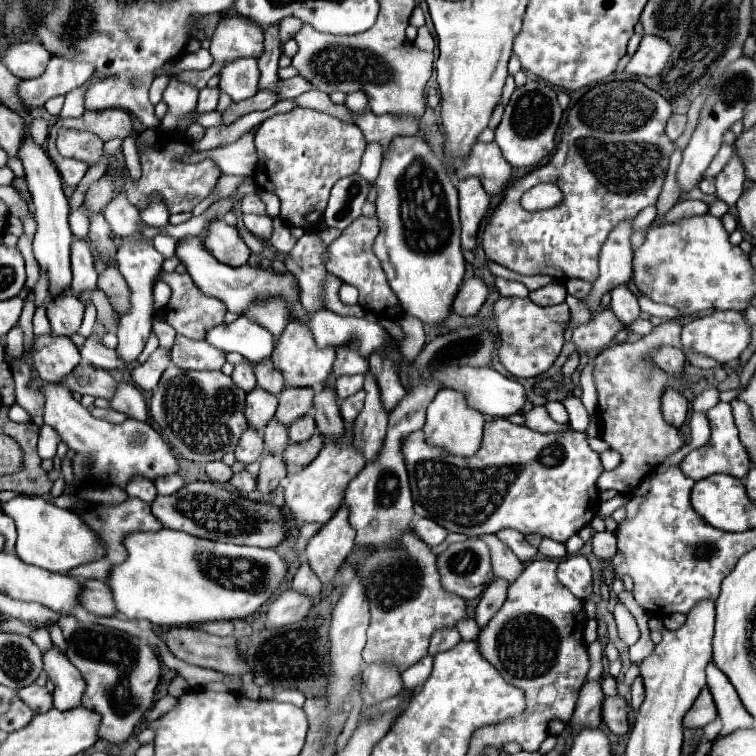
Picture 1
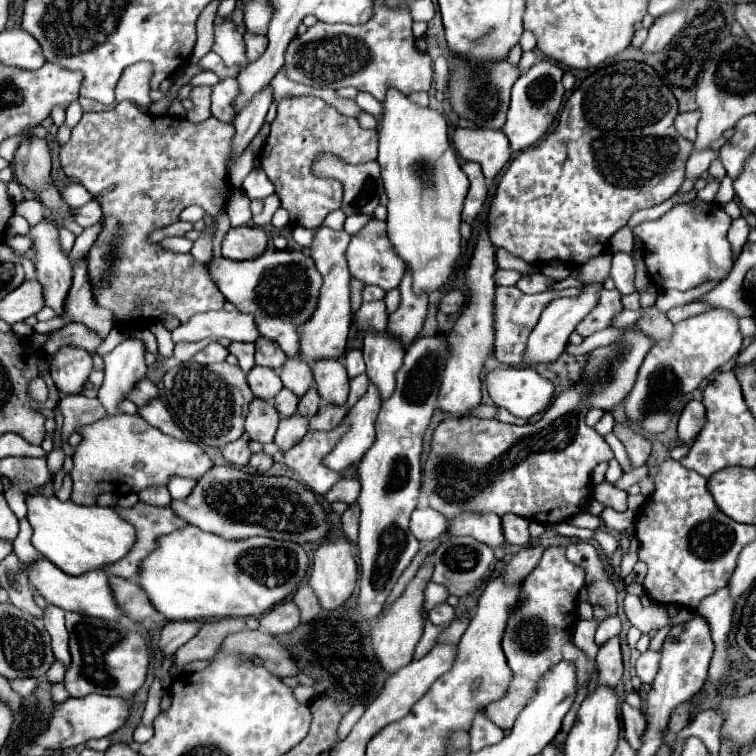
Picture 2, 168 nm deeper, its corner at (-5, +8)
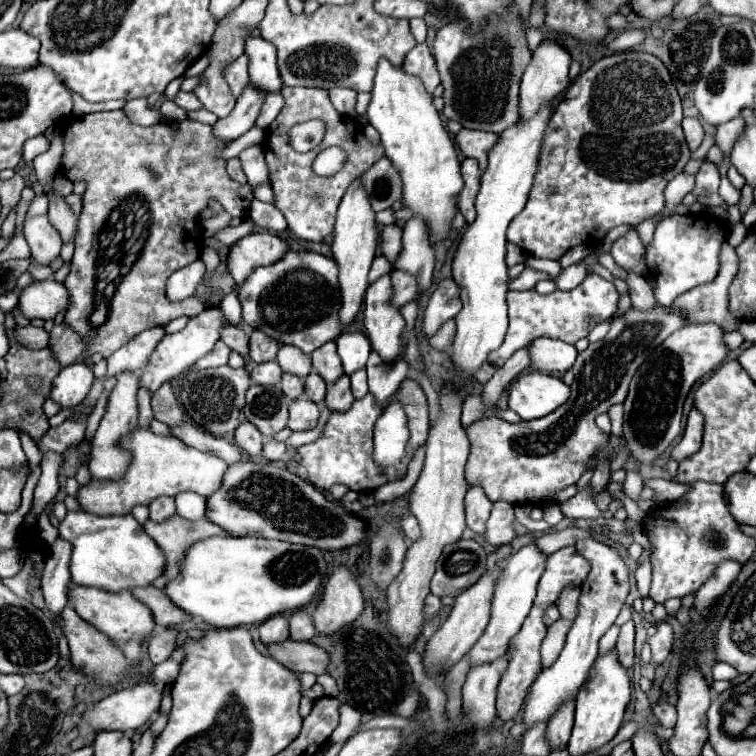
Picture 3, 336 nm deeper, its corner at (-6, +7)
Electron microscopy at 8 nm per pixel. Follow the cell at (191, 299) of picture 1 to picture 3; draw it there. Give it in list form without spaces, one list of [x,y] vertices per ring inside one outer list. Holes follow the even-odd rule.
[[[124,110],[86,114],[68,124],[64,130],[62,174],[70,180],[84,180],[88,184],[84,192],[84,210],[78,218],[76,252],[70,274],[64,280],[64,286],[70,292],[66,324],[90,342],[90,348],[78,360],[84,360],[94,352],[108,358],[142,330],[166,326],[180,316],[196,316],[206,308],[198,296],[172,304],[164,288],[172,272],[188,266],[200,256],[202,236],[192,236],[190,230],[200,212],[208,208],[210,200],[218,200],[230,216],[248,216],[254,196],[248,186],[234,182],[226,174],[226,160],[220,154],[228,144],[230,140],[214,136],[212,126],[196,120],[138,126],[128,120]]]

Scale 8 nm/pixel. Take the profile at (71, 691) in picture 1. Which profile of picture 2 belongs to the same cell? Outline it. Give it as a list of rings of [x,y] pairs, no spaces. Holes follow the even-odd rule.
[[[47,605],[43,611],[43,621],[45,629],[51,635],[51,647],[55,653],[55,659],[63,661],[69,665],[69,647],[67,647],[67,629],[65,629],[65,619],[63,619],[63,609],[55,605]]]

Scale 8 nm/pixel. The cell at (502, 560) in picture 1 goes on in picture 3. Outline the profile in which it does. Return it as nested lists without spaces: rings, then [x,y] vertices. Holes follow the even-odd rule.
[[[472,486],[472,488],[466,492],[464,506],[466,506],[466,526],[468,526],[474,534],[486,532],[486,520],[490,518],[492,502],[486,498],[484,490],[478,488],[478,486]]]

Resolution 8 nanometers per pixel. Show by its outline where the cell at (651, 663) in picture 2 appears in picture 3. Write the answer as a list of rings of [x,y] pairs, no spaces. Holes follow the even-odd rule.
[[[662,622],[658,626],[658,632],[652,638],[648,638],[648,642],[652,646],[652,664],[660,666],[672,650],[672,628],[670,628],[670,624]]]

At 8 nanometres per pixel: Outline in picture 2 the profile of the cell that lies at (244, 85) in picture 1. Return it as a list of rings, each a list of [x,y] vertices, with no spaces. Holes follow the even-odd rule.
[[[231,15],[223,17],[221,23],[215,25],[215,41],[213,41],[211,51],[215,51],[227,65],[233,65],[233,63],[237,63],[241,67],[247,65],[245,43],[243,43],[243,37],[237,31],[235,23],[231,21]]]

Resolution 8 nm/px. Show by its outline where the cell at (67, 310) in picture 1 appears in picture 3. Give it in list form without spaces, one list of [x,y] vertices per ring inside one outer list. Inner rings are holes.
[[[46,214],[24,222],[24,238],[30,246],[32,258],[38,264],[50,266],[60,256],[62,238],[58,236],[58,230],[50,224]]]

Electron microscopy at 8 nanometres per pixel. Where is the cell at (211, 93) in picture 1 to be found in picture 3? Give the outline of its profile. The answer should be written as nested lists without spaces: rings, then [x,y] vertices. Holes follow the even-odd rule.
[[[178,92],[176,98],[174,98],[174,102],[176,102],[180,108],[188,110],[188,112],[202,108],[202,102],[194,96],[194,92]]]

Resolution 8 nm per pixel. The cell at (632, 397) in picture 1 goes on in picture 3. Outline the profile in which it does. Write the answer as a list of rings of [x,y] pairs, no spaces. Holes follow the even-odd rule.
[[[728,242],[722,246],[722,254],[720,254],[720,256],[722,256],[722,258],[720,258],[722,264],[720,264],[718,276],[716,276],[712,282],[708,282],[708,284],[696,286],[696,288],[680,294],[670,308],[676,310],[676,312],[686,320],[686,324],[696,324],[696,322],[712,320],[712,322],[720,324],[722,328],[726,328],[726,332],[732,332],[732,330],[738,328],[738,322],[734,320],[734,316],[732,316],[730,310],[728,310],[728,286],[730,286],[730,282],[732,282],[732,278],[734,278],[734,274],[736,274],[736,270],[738,270],[738,258],[736,258],[734,248],[732,248]]]

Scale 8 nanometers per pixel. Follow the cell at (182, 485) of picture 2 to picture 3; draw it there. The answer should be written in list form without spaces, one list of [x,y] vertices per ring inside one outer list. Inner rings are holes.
[[[180,492],[176,496],[176,510],[182,518],[202,520],[206,510],[206,500],[194,492]]]

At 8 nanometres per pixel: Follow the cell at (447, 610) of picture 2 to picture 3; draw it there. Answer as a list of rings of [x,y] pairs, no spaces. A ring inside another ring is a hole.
[[[428,594],[428,596],[426,596],[424,614],[426,614],[428,618],[432,618],[432,616],[436,616],[436,614],[440,612],[440,608],[442,608],[442,600],[440,600],[438,596],[434,596],[434,594]]]

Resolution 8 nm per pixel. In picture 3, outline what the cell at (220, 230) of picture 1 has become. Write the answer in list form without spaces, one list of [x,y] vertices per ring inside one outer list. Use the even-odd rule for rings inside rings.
[[[256,232],[244,236],[230,246],[228,270],[236,284],[242,284],[254,268],[276,262],[286,250],[286,242],[270,232]]]

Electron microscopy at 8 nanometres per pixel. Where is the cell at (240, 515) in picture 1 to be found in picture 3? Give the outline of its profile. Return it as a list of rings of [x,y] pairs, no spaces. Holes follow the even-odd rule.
[[[238,462],[228,466],[222,488],[206,498],[206,520],[224,528],[232,538],[262,536],[320,550],[342,550],[358,544],[364,536],[364,522],[358,516],[348,514],[322,490],[276,464]]]

